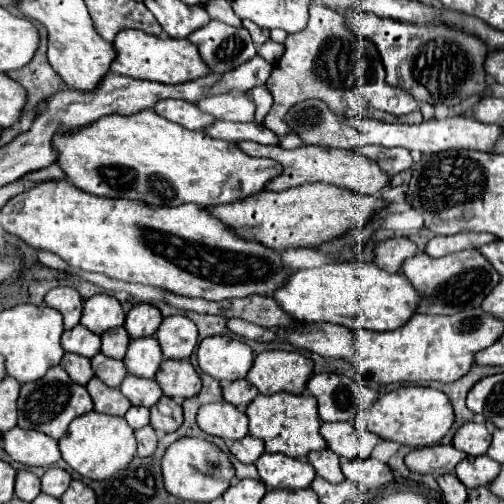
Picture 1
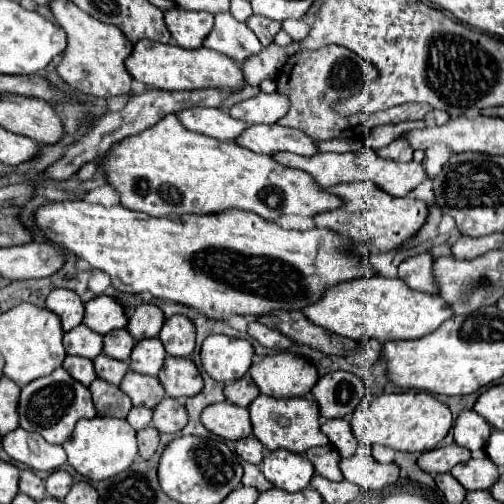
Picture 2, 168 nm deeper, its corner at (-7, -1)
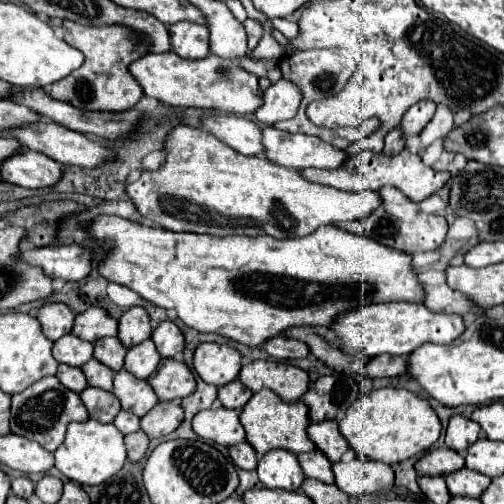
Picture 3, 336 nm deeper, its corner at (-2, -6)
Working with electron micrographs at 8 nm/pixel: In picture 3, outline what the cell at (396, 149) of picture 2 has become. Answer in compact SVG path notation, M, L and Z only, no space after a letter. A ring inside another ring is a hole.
M420 100L418 104L414 104L406 116L402 118L402 132L406 138L414 136L414 134L420 134L422 128L430 122L430 118L434 116L434 110L436 110L436 104L432 100Z

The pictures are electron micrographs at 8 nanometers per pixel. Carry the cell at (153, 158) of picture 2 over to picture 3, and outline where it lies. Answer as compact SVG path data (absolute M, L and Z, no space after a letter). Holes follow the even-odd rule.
M178 126L166 140L166 164L158 172L144 170L136 182L130 182L126 192L136 204L138 212L152 222L162 224L172 232L196 232L212 236L272 236L272 238L298 238L312 234L318 226L362 220L382 204L378 192L344 192L330 186L308 182L298 170L264 160L264 156L242 156L230 146L222 144L216 136L202 128Z

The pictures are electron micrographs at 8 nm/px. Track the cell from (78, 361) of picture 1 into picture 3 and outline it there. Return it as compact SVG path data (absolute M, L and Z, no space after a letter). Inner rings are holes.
M60 364L56 376L58 376L58 380L60 380L66 388L70 388L70 390L76 392L76 394L80 394L80 392L88 386L82 370L80 370L80 368L74 368L74 366L68 366L68 364Z

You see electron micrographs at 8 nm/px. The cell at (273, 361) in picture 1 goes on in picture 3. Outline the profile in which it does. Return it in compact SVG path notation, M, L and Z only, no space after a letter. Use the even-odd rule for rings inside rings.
M254 360L246 364L240 370L240 382L252 392L270 388L288 402L298 400L310 384L308 374L304 370L276 360Z

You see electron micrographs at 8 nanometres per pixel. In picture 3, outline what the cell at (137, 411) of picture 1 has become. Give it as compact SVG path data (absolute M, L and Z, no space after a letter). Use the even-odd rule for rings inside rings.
M120 412L116 418L114 418L114 426L122 432L122 434L132 434L132 432L138 432L140 430L140 418L134 416L132 412Z

